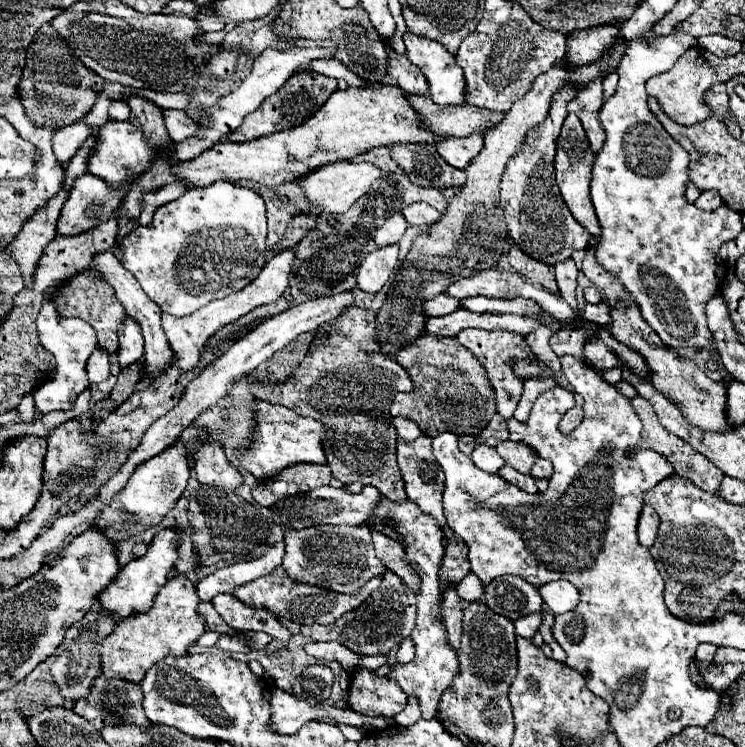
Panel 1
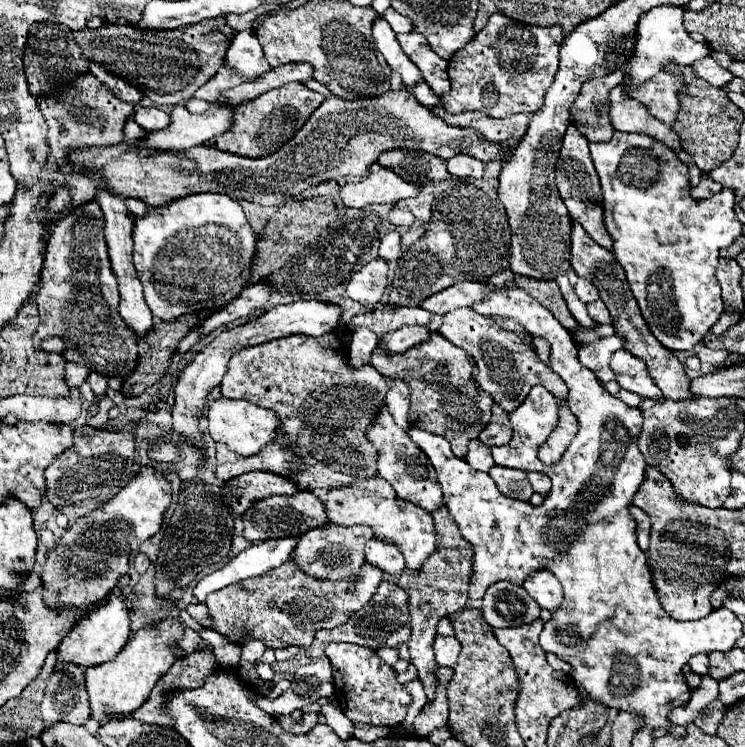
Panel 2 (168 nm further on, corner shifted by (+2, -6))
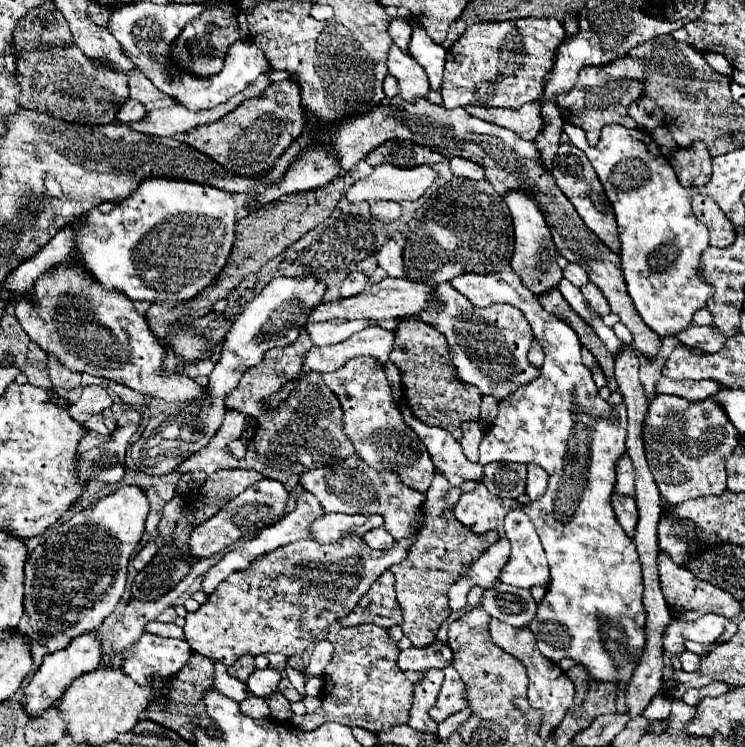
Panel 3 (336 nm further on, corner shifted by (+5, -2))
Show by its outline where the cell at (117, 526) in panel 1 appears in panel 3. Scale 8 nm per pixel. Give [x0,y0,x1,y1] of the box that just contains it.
[24,485,150,653]

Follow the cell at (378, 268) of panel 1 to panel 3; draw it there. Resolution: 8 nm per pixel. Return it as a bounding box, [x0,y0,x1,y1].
[340,271,370,297]

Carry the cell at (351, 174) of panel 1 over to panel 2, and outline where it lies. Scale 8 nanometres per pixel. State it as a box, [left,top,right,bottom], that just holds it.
[341,169,421,207]

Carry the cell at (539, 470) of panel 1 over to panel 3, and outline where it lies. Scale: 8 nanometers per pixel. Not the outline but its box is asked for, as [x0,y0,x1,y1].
[526,465,548,501]

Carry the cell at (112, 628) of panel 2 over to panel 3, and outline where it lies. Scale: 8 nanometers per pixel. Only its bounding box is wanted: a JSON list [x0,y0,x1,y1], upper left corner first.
[22,631,102,717]

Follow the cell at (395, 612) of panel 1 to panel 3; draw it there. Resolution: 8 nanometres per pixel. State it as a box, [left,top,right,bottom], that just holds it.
[340,571,402,629]

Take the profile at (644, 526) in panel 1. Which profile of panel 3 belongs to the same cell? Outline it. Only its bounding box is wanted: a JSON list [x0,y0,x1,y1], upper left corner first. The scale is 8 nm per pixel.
[612,493,638,537]

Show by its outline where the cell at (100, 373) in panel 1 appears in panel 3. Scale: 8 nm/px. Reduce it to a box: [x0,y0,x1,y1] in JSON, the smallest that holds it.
[70,385,112,423]

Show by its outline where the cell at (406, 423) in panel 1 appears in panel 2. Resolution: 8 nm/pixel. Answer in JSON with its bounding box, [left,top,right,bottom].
[385,377,409,431]

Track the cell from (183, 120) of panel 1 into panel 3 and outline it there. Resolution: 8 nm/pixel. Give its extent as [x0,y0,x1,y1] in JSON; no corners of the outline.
[118,99,146,123]

